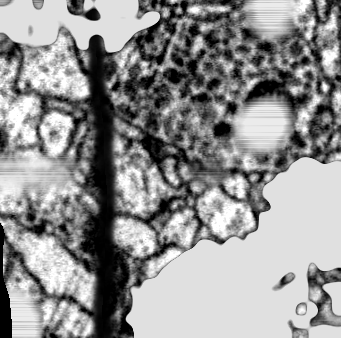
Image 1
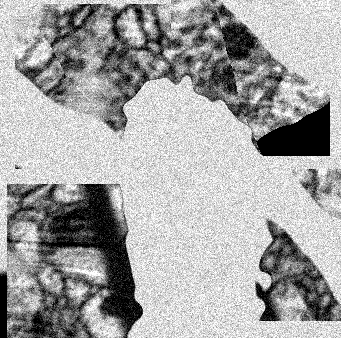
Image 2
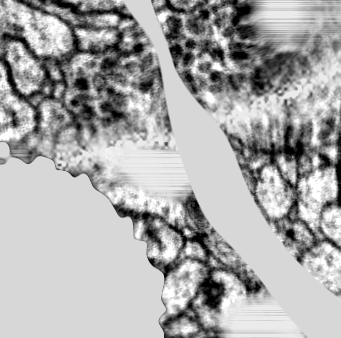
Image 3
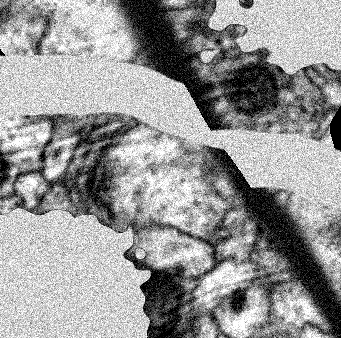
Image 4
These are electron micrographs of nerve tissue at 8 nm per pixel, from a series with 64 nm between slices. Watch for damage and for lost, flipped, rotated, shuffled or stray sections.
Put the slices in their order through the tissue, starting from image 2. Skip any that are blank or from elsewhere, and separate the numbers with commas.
2, 3, 4, 1

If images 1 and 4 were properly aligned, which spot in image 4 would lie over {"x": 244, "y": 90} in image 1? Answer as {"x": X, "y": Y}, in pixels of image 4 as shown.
{"x": 230, "y": 75}

